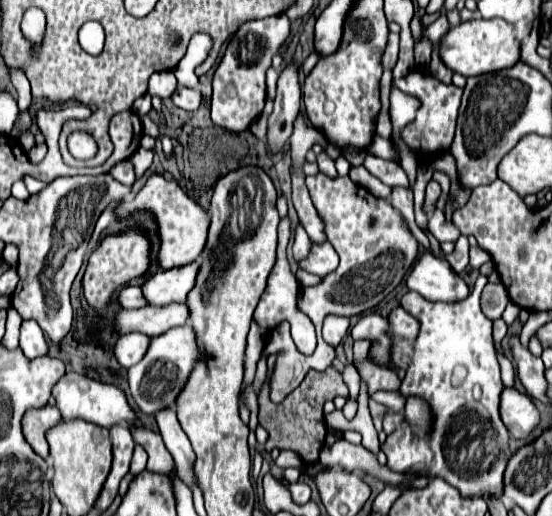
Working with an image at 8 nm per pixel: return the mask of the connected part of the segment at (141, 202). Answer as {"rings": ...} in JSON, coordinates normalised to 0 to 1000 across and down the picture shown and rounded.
{"rings":[[[292,339],[270,343],[263,362],[241,386],[223,386],[208,401],[208,421],[212,421],[212,428],[223,428],[223,424],[230,424],[230,417],[241,417],[245,409],[248,413],[266,409],[284,428],[284,448],[288,448],[288,463],[292,463],[284,510],[292,521],[313,521],[313,517],[339,514],[364,494],[371,467],[375,467],[375,413],[317,351],[299,351],[299,343],[292,343]]]}

